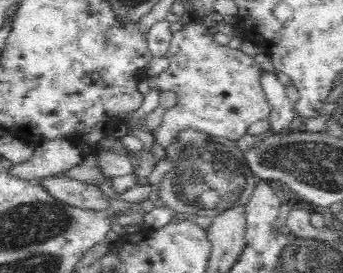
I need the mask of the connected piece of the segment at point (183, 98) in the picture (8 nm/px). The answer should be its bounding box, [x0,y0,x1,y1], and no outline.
[154,18,270,149]

